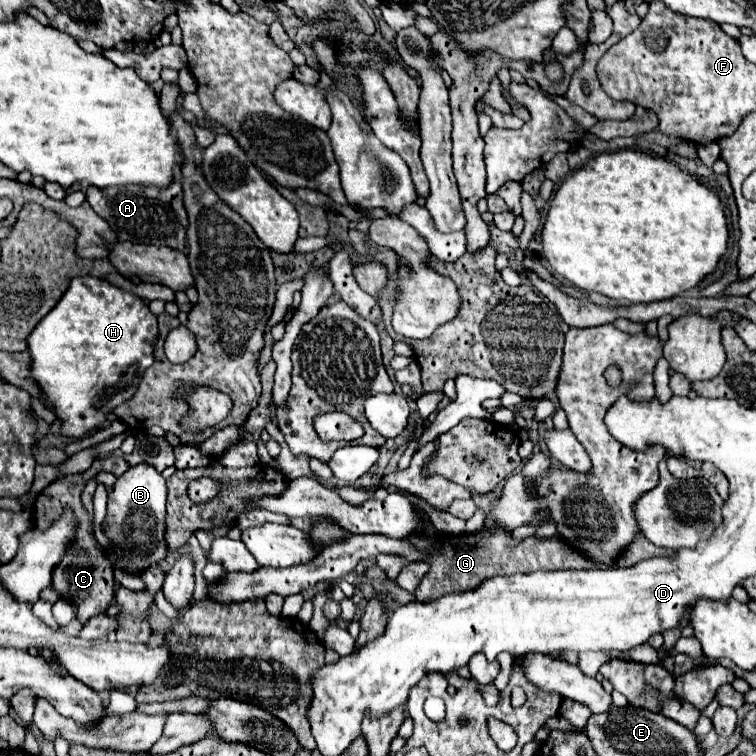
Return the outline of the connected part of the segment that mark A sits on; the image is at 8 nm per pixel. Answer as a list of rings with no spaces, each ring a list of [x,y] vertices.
[[[176,174],[172,182],[164,188],[148,188],[144,184],[130,184],[128,188],[92,188],[86,190],[88,204],[100,214],[112,230],[116,232],[118,240],[130,240],[136,244],[154,244],[154,246],[168,246],[176,250],[184,250],[186,246],[186,210],[182,202],[182,184],[180,176]]]

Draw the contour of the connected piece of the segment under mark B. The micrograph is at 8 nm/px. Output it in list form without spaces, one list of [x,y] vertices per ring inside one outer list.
[[[136,464],[128,468],[114,484],[108,500],[108,528],[106,536],[112,540],[112,550],[120,558],[120,564],[130,574],[138,576],[138,572],[146,570],[152,564],[158,564],[166,558],[166,542],[164,542],[164,516],[166,516],[166,478],[150,464]]]

